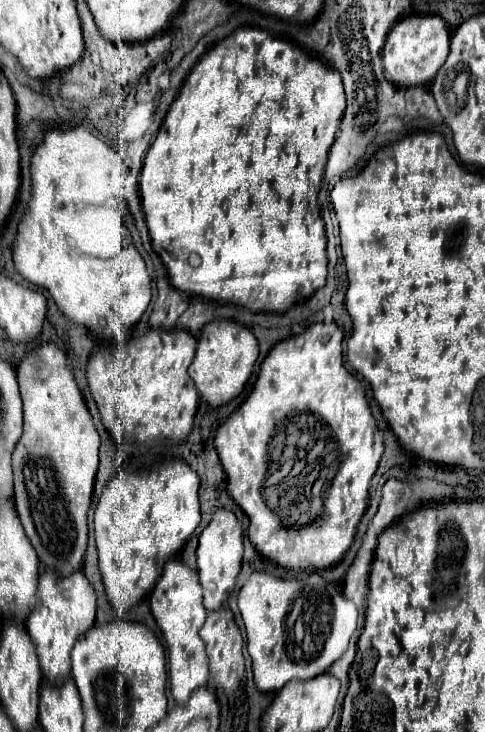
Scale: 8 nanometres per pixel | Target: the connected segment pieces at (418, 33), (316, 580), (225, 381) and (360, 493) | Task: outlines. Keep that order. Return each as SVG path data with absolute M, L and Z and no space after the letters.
M406 16L390 30L382 50L384 74L400 88L426 86L434 80L450 50L450 28L440 16Z
M254 572L238 594L238 606L246 626L247 651L252 658L254 684L262 692L280 690L288 680L310 680L324 674L348 648L350 636L356 630L356 606L342 594L340 586L326 584L324 578L310 574L306 580L280 580L268 572Z
M214 320L206 324L198 334L196 358L190 368L190 374L200 392L200 398L212 408L224 406L232 398L236 398L244 390L248 378L252 376L258 354L260 354L258 342L250 328L232 320Z
M332 322L332 324L314 324L304 334L292 336L292 338L282 340L280 344L276 344L270 350L270 354L264 358L264 362L262 362L260 376L258 376L258 380L254 384L254 390L242 402L242 406L234 414L230 414L228 420L222 422L222 426L218 428L216 438L214 438L216 452L218 452L220 462L224 466L224 474L226 474L226 482L228 482L228 492L234 498L234 502L250 518L250 526L248 526L250 542L270 562L274 562L274 564L278 564L282 568L296 570L296 572L332 568L338 562L342 562L344 554L348 552L348 548L354 542L358 522L360 522L360 518L364 516L364 512L366 512L366 508L370 504L370 500L368 500L370 480L372 480L374 472L378 470L378 462L380 462L382 452L384 452L384 444L382 444L380 436L376 434L376 422L374 422L374 416L372 416L368 400L366 400L366 388L344 366L344 346L342 344L344 344L344 332L338 328L336 322Z

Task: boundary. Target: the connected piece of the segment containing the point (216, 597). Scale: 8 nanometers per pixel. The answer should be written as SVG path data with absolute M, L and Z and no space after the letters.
M222 510L214 514L208 528L200 534L200 544L196 554L198 554L198 574L200 574L200 584L204 588L206 610L220 610L236 586L236 576L240 574L242 556L244 556L242 536L244 534L240 520L232 512L222 512Z

